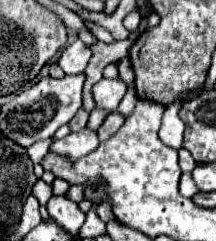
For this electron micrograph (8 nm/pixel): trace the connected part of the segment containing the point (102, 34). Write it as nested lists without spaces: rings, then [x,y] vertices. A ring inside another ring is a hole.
[[[84,20],[84,24],[86,24],[86,28],[88,28],[98,40],[104,40],[104,42],[112,42],[112,40],[114,40],[112,34],[110,34],[106,28],[102,28],[102,26],[98,26],[98,24],[90,22],[90,20]]]

